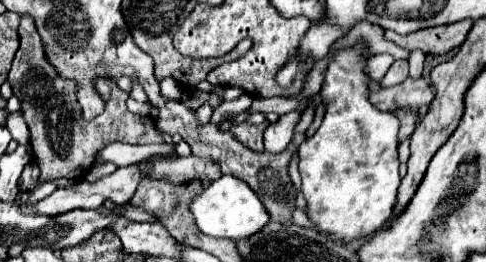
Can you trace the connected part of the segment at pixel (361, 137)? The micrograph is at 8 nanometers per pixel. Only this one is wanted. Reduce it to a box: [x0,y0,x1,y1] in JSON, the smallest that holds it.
[299,43,401,241]

